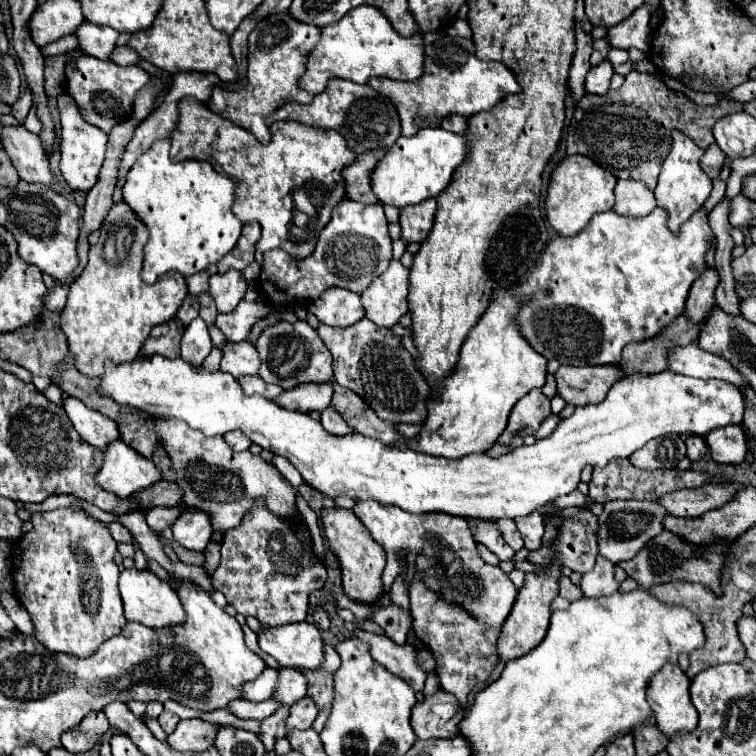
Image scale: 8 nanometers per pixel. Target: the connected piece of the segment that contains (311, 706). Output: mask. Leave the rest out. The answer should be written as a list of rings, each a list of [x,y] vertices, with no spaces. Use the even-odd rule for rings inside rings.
[[[303,697],[301,701],[293,703],[289,707],[289,717],[287,717],[287,723],[285,723],[285,727],[287,727],[285,735],[289,737],[293,729],[311,729],[315,715],[317,715],[317,707],[315,707],[315,703],[311,703],[311,699]]]

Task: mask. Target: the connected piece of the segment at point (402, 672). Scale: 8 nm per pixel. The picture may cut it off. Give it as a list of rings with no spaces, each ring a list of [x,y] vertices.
[[[355,631],[355,637],[367,641],[371,645],[371,657],[381,663],[387,671],[395,673],[403,681],[407,681],[415,691],[423,691],[423,683],[427,673],[417,665],[417,649],[409,643],[397,645],[385,635],[375,635],[367,631]]]

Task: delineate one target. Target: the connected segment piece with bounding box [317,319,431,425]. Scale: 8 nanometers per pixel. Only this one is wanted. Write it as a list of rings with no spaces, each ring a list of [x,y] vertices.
[[[361,319],[359,323],[339,329],[339,327],[329,327],[329,325],[319,325],[317,329],[319,337],[327,345],[327,349],[333,355],[333,367],[335,367],[335,381],[351,391],[355,391],[383,421],[389,423],[411,423],[411,425],[421,425],[427,415],[427,399],[431,395],[431,389],[419,369],[415,367],[413,357],[405,347],[401,345],[401,337],[393,335],[389,329],[375,327],[369,319]]]

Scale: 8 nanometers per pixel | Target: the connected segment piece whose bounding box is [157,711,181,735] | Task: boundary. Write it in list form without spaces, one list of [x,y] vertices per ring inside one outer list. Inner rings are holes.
[[[163,711],[157,719],[159,719],[159,723],[161,723],[161,727],[165,729],[165,733],[167,733],[167,735],[169,735],[169,733],[173,733],[173,731],[175,731],[175,727],[177,727],[177,723],[181,721],[175,713],[169,713],[169,711]]]

